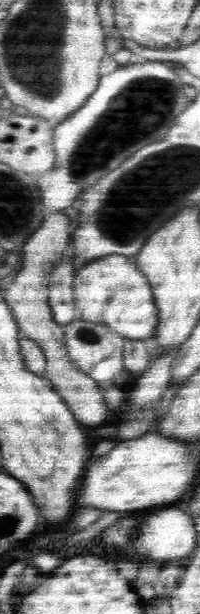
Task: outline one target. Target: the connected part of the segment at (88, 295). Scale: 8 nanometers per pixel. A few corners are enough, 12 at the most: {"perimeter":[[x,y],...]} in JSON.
{"perimeter":[[117,254],[76,268],[80,320],[147,339],[159,325],[148,279]]}

